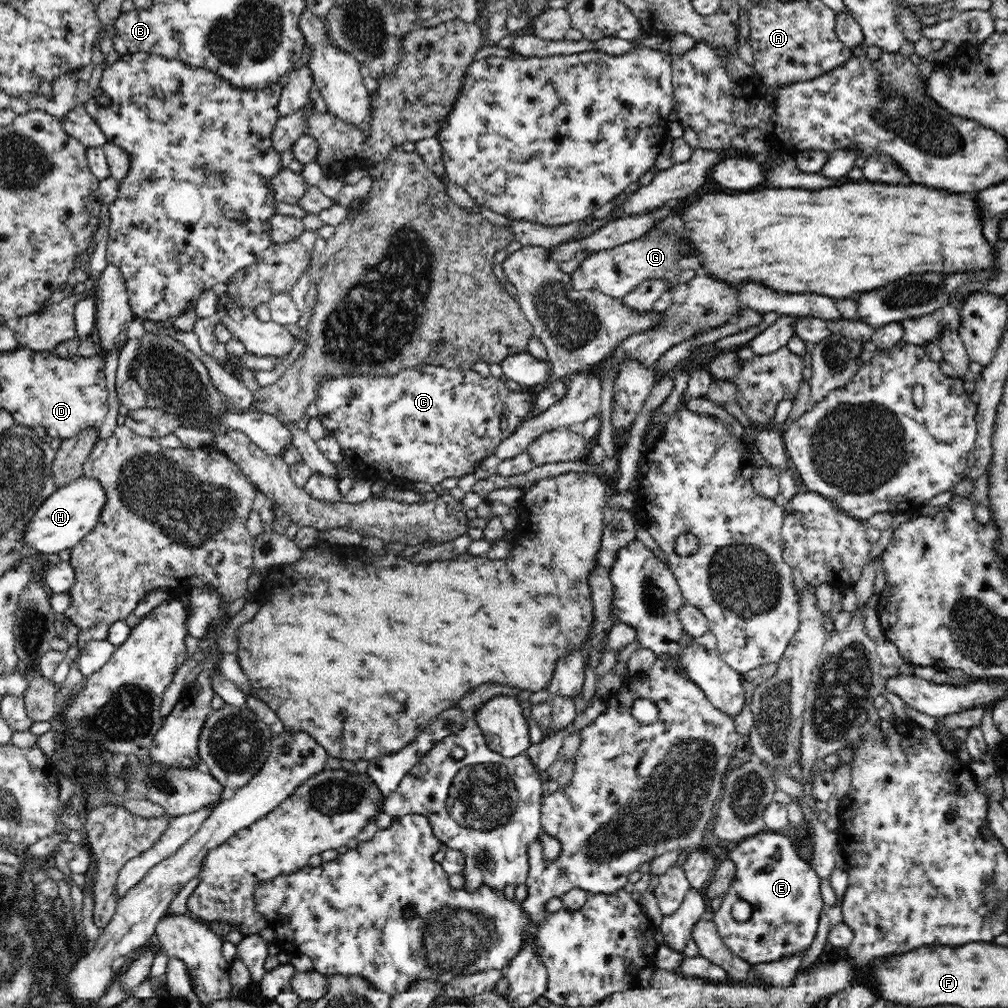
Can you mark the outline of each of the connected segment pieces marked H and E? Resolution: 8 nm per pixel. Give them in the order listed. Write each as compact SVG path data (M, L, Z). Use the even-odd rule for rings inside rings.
M82 476L56 490L44 504L36 509L35 515L23 532L23 543L37 550L38 554L58 554L62 550L72 548L84 537L94 531L99 523L99 516L108 504L108 496L104 487L92 476Z
M769 831L758 833L740 841L734 850L728 852L727 859L732 860L736 867L736 879L723 896L720 910L710 917L724 941L724 946L750 965L774 962L808 950L817 933L818 919L825 906L824 898L820 893L820 877L808 862L800 859L795 846L792 845L790 833ZM739 900L746 901L753 907L750 919L745 922L738 921L732 916L731 907Z

